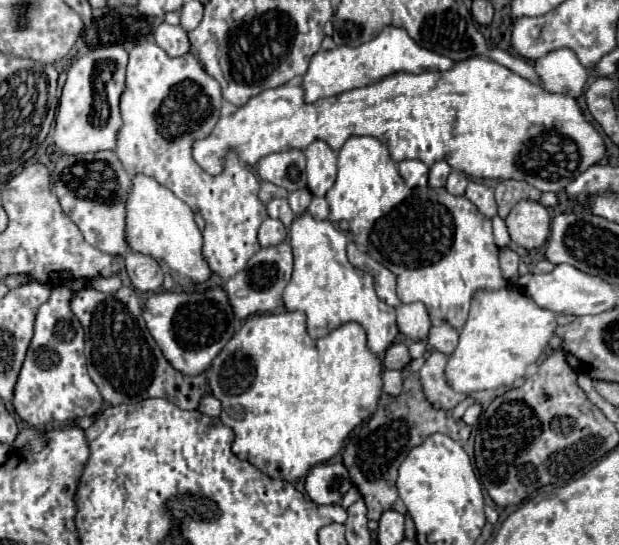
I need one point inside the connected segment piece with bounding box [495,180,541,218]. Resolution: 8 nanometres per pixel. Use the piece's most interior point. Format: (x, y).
(508, 192)

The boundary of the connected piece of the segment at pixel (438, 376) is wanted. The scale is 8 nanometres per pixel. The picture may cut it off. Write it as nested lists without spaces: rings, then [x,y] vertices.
[[[431,352],[431,356],[425,360],[425,364],[421,368],[421,384],[423,384],[427,400],[433,406],[451,410],[465,398],[465,394],[451,390],[451,386],[447,384],[447,380],[445,380],[447,358],[449,358],[447,354]]]

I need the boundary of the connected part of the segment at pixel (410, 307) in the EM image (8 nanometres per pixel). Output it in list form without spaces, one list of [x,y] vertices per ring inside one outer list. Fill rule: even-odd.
[[[421,302],[413,304],[399,304],[397,308],[397,326],[401,334],[405,334],[411,340],[425,340],[431,328],[429,314]]]

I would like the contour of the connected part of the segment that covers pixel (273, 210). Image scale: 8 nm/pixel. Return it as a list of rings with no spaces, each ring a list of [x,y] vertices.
[[[273,198],[269,204],[267,204],[267,212],[271,218],[277,218],[281,220],[285,226],[289,226],[293,220],[295,220],[295,214],[291,212],[289,204],[285,198]]]

